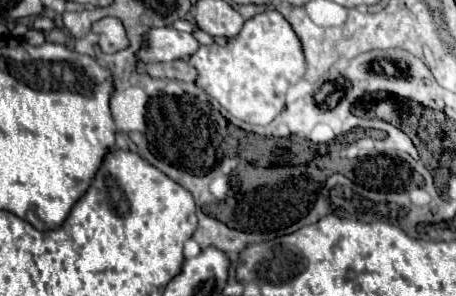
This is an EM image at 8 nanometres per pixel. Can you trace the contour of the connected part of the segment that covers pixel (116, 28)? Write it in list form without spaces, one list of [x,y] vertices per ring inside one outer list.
[[[102,18],[94,22],[92,32],[98,34],[98,46],[102,52],[118,52],[128,46],[126,30],[118,18]]]

